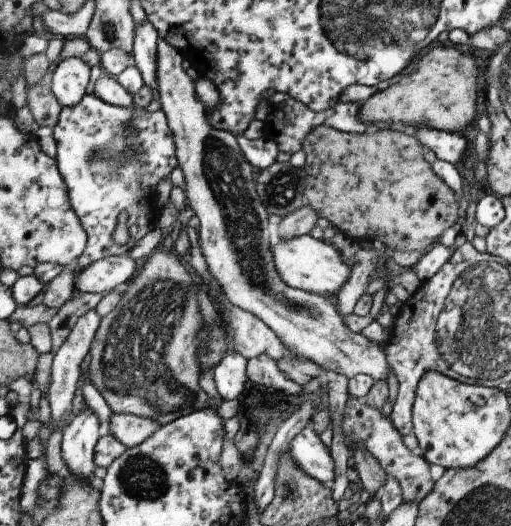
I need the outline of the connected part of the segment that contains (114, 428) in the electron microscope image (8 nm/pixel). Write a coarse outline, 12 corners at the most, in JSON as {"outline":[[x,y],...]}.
{"outline":[[114,415],[106,432],[127,447],[150,438],[161,424],[138,415]]}

